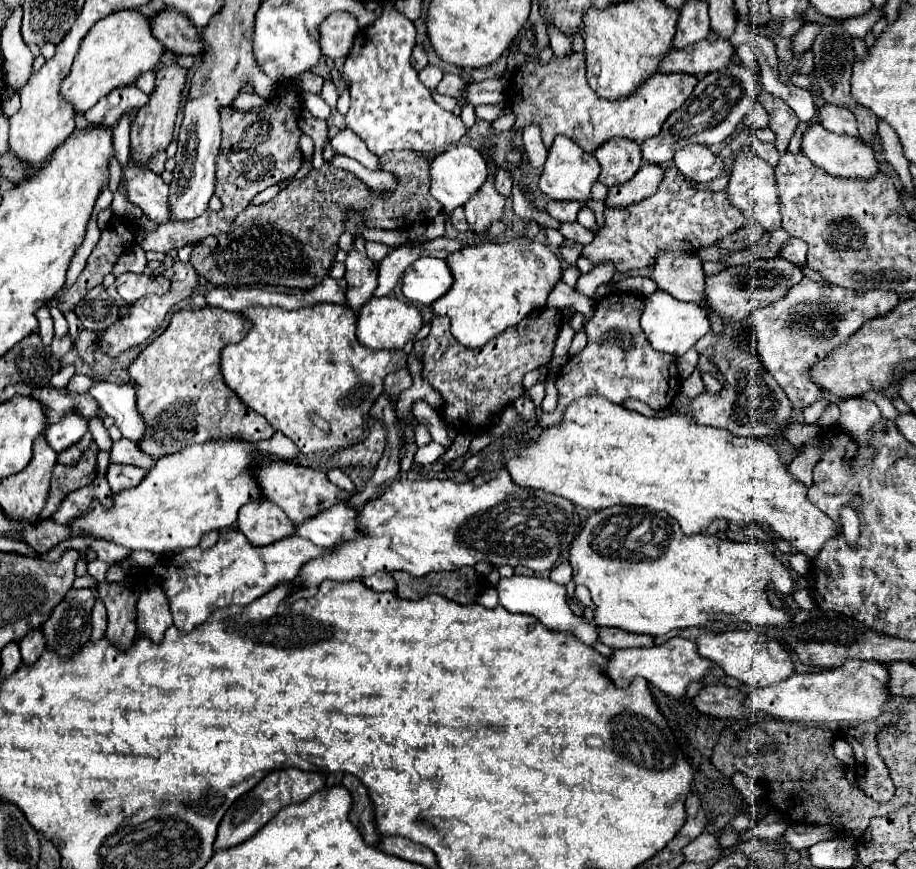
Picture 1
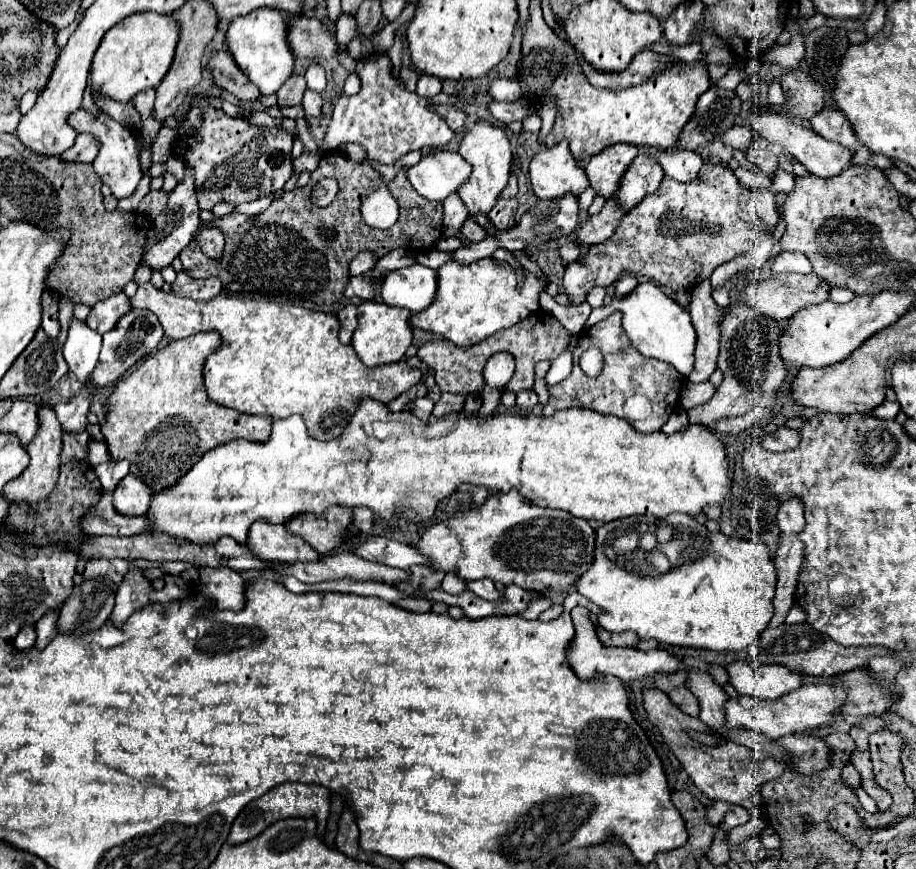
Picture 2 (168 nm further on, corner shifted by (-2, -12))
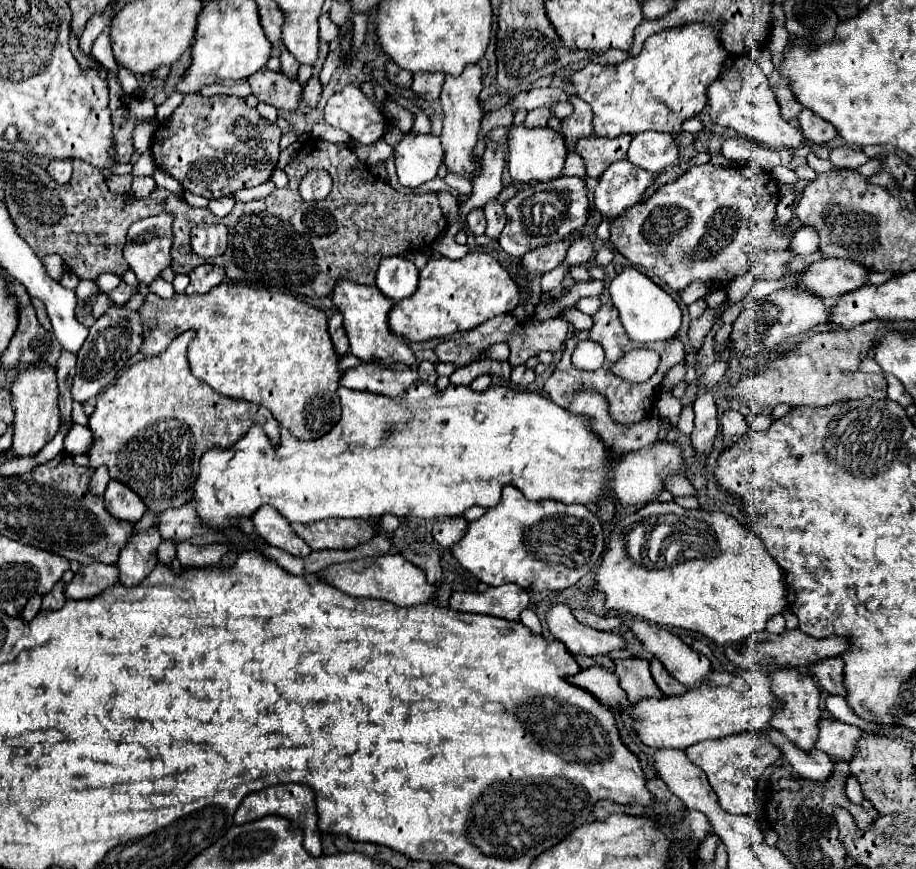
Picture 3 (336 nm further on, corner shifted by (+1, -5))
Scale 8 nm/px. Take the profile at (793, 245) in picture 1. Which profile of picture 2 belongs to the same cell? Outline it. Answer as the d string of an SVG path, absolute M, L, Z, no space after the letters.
M781 252L771 264L771 276L777 274L809 274L811 262L799 252Z

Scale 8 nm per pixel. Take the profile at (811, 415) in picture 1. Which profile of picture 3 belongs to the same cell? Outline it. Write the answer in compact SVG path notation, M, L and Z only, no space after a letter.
M750 415L748 423L752 431L764 431L774 423L774 417L772 415Z

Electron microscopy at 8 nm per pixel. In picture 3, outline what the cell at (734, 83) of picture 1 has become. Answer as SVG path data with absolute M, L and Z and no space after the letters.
M620 159L604 171L594 191L594 207L604 215L604 220L596 229L596 239L609 241L610 221L642 201L644 191L656 181L656 177L658 173L642 171L628 159Z

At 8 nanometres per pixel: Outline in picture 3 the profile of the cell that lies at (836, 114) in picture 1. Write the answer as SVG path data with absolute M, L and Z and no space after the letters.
M804 109L804 111L798 115L798 121L800 121L800 129L802 129L804 137L810 139L812 143L818 143L818 145L830 143L830 141L838 135L836 127L832 127L828 121L820 119L820 117L818 117L814 111L810 111L810 109Z

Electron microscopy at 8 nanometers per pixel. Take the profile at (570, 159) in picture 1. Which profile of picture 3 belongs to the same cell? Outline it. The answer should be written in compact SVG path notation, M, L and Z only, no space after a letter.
M518 125L508 133L508 137L510 137L508 169L510 169L510 175L512 175L514 181L546 183L546 181L562 177L568 151L566 151L566 145L564 145L564 137L560 133L552 131L550 127L524 129L522 125Z

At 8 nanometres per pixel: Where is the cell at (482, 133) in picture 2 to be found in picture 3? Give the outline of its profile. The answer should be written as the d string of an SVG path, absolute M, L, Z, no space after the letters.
M472 65L472 67L466 67L462 71L460 77L452 77L452 75L446 75L446 81L444 81L444 87L442 87L442 93L440 93L440 101L442 101L442 109L444 109L444 129L442 129L442 147L446 151L446 169L454 175L462 175L466 179L476 179L482 171L482 165L480 161L474 157L474 147L478 143L478 135L480 135L480 123L484 119L484 111L480 107L480 101L478 101L478 95L482 91L482 73L480 73L480 67L478 65Z

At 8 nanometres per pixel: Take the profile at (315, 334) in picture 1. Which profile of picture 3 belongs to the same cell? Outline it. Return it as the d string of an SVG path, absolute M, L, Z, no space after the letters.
M220 283L216 289L210 289L202 295L174 293L170 299L162 299L156 293L150 293L140 307L140 315L146 323L146 339L140 349L142 355L154 357L162 353L180 333L188 329L198 331L188 347L192 375L208 383L216 393L222 393L230 399L244 399L268 407L272 415L292 431L292 435L300 439L322 437L340 421L340 399L336 389L340 387L344 371L338 367L340 355L336 353L328 335L328 317L324 311L302 303L294 295Z

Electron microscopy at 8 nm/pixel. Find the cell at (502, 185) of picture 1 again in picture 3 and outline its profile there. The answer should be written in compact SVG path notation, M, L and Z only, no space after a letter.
M492 199L492 201L488 201L488 203L484 205L484 215L486 215L486 219L488 219L486 235L492 237L492 239L498 239L500 231L502 231L504 225L508 223L506 213L504 213L504 205L498 203L496 199Z

